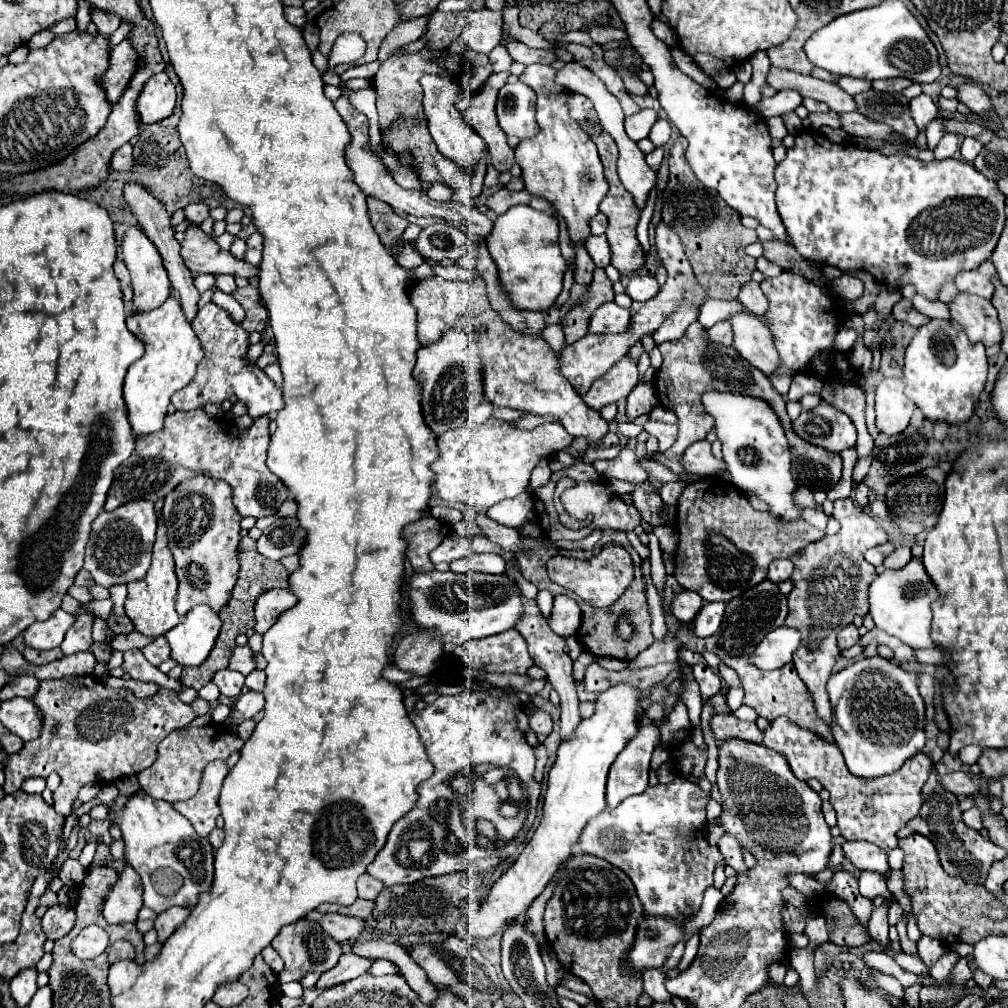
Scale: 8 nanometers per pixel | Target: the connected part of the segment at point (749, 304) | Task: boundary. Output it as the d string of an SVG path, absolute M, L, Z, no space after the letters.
M749 280L747 284L741 286L737 300L739 300L749 312L753 312L755 316L763 316L765 310L767 310L767 298L765 298L765 294L761 292L759 284L753 282L753 280Z

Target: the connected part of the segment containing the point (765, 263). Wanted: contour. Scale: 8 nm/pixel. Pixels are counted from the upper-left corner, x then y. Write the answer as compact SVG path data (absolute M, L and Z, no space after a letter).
M763 256L757 259L756 269L759 270L765 277L769 278L778 276L783 271L779 266L769 262L769 260Z

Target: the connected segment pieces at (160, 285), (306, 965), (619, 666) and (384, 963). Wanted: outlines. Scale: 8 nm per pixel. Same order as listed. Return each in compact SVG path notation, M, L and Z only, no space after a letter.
M139 224L131 226L125 236L123 236L123 260L131 272L131 282L133 282L133 310L135 312L145 312L145 310L153 310L157 306L163 304L163 300L167 300L169 296L169 280L167 280L167 270L163 268L163 258L159 256L159 250L155 248L155 244L147 238L147 234L143 232L143 228Z
M301 918L289 926L283 926L281 932L273 938L271 946L279 952L279 956L285 962L285 968L279 974L281 984L301 980L307 972L313 972L313 970L327 972L329 968L333 968L337 964L337 960L341 956L341 946L335 940L331 940L331 936L327 936L315 920L307 920L307 918Z
M601 657L597 659L597 662L602 668L612 671L621 671L628 667L627 661L616 658Z
M373 960L371 968L369 968L369 974L371 976L381 976L381 974L395 974L397 968L395 964L391 964L389 960Z

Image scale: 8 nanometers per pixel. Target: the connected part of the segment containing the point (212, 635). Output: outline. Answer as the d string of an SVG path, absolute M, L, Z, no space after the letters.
M207 604L195 606L175 628L165 634L171 646L171 658L175 658L183 666L205 662L211 648L215 646L221 626L223 620L219 618L219 614L211 612Z

